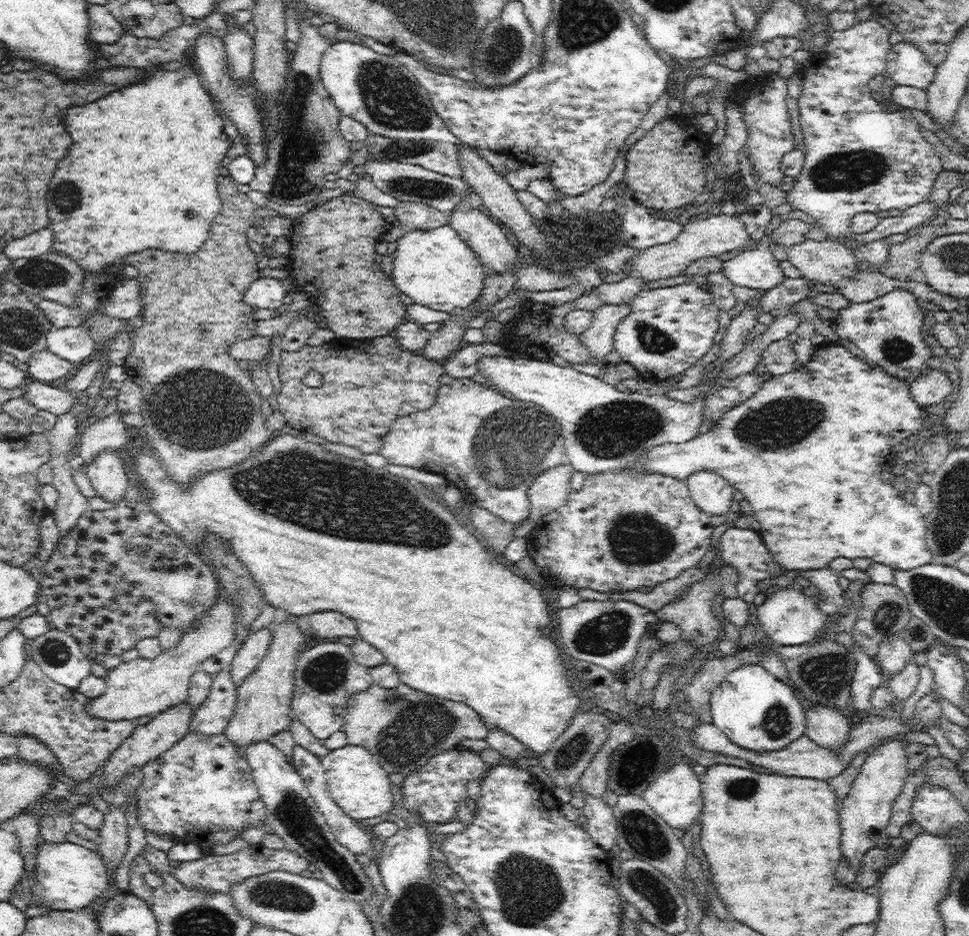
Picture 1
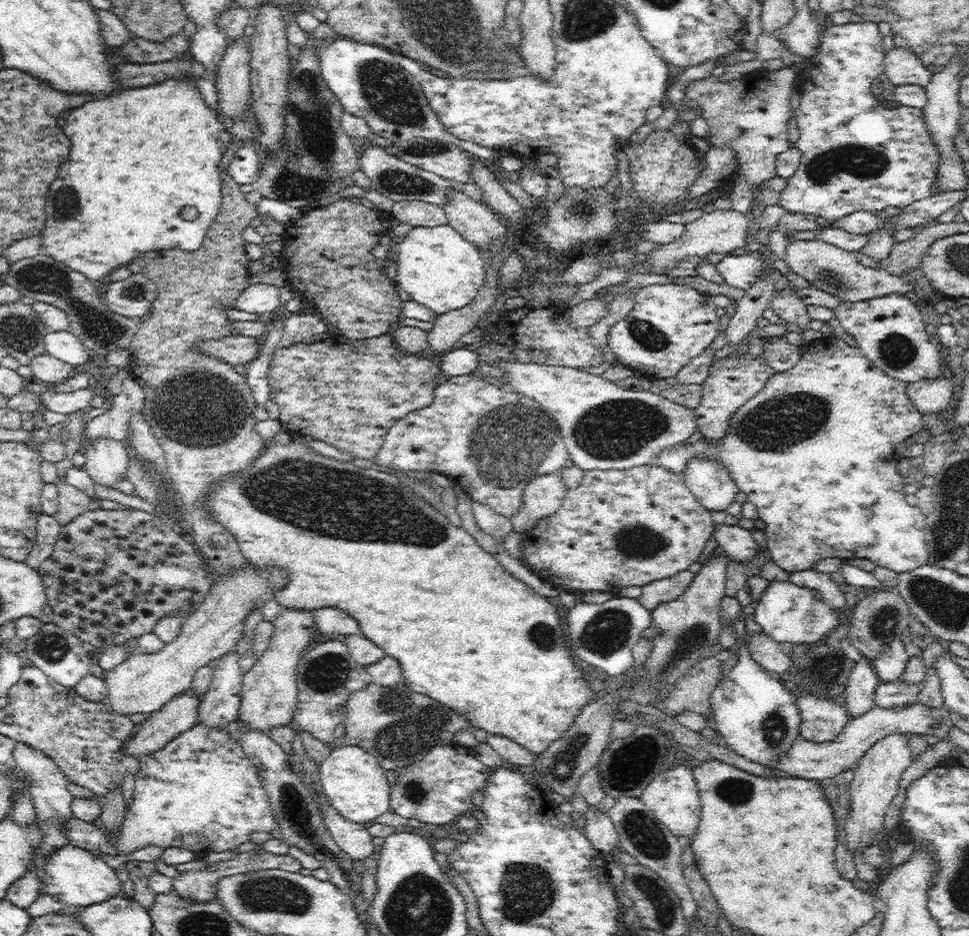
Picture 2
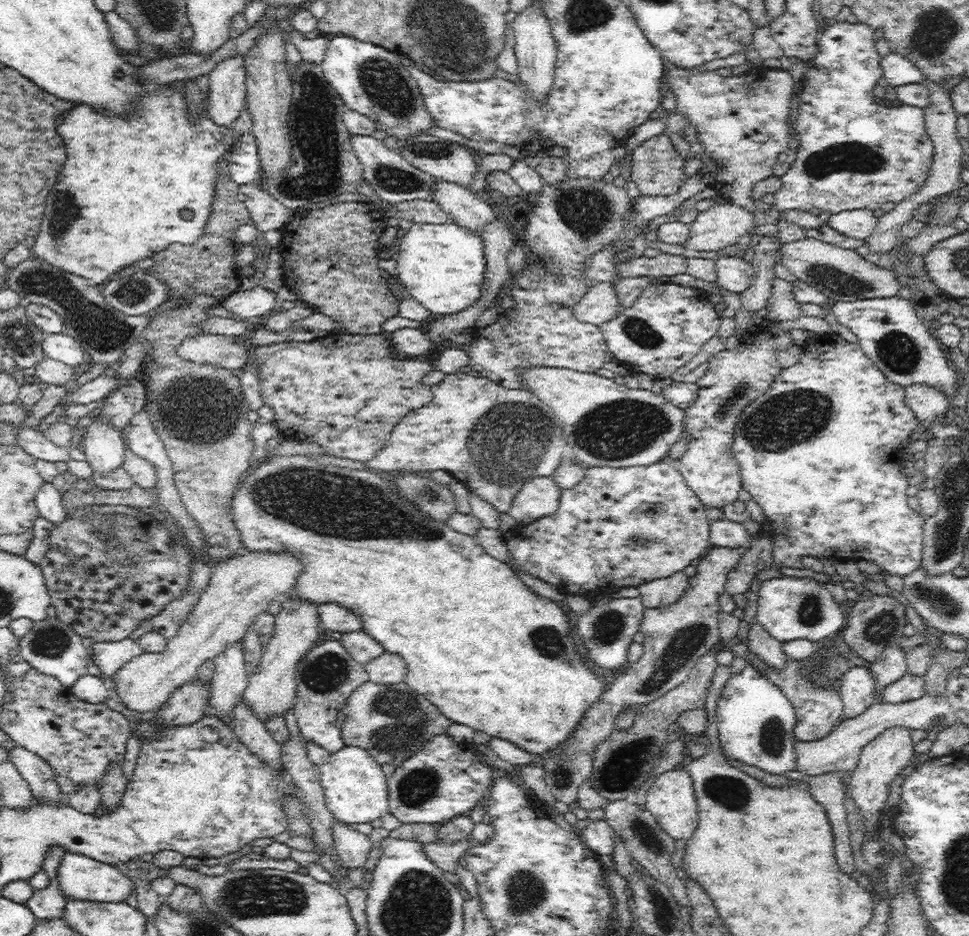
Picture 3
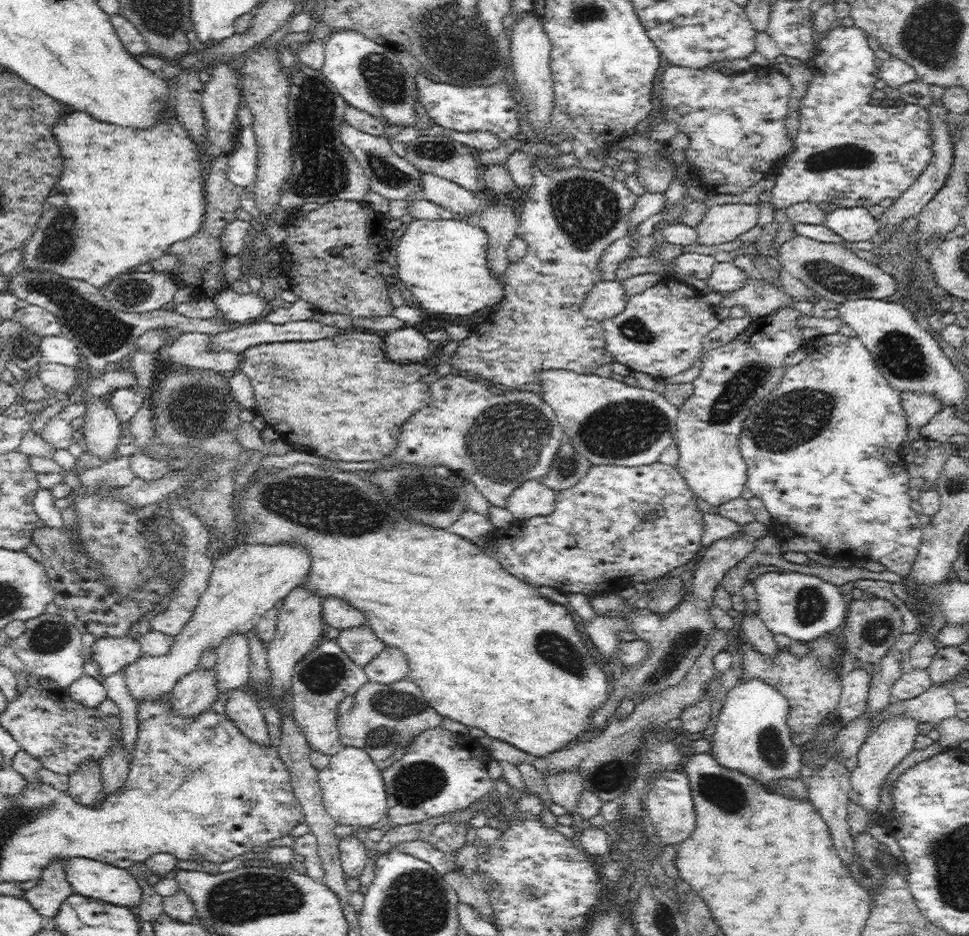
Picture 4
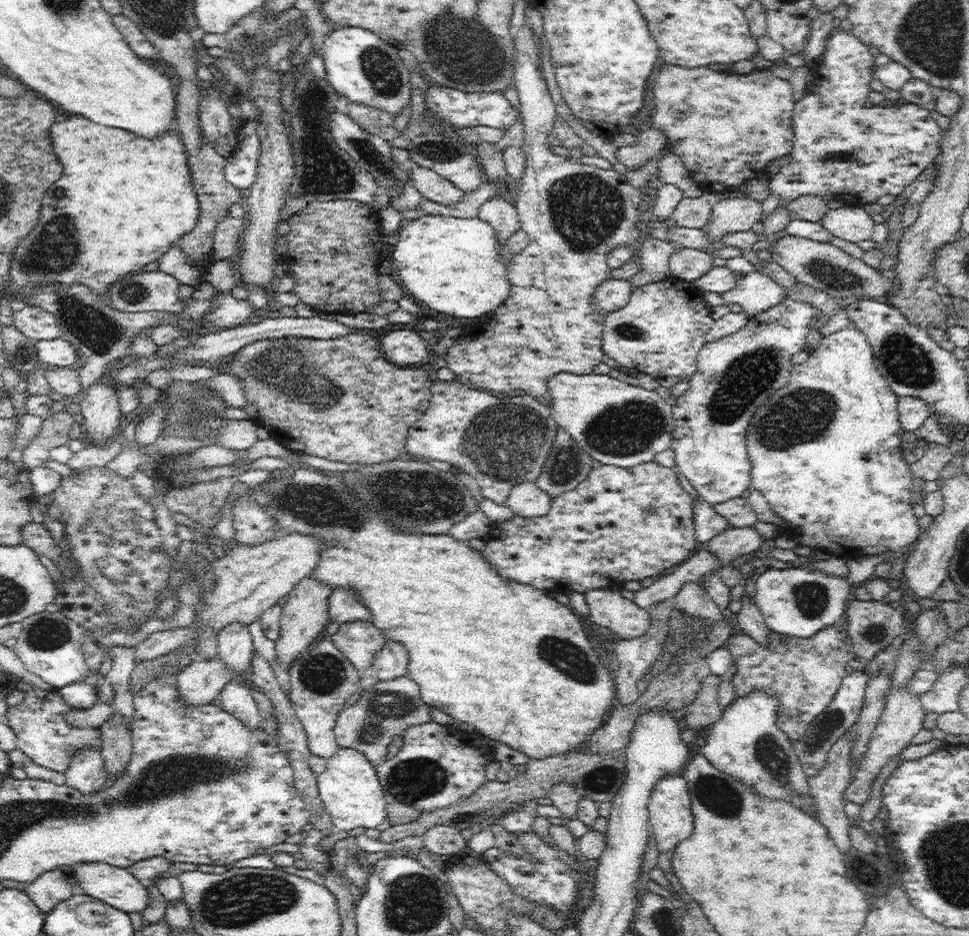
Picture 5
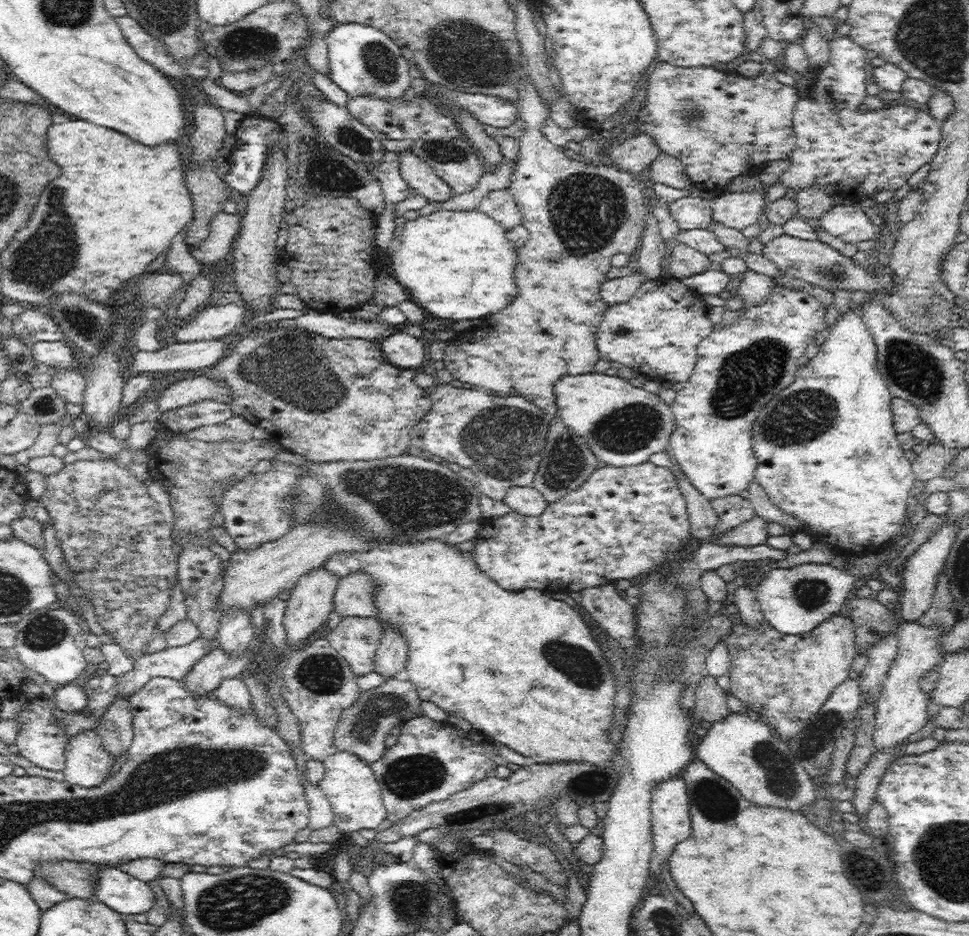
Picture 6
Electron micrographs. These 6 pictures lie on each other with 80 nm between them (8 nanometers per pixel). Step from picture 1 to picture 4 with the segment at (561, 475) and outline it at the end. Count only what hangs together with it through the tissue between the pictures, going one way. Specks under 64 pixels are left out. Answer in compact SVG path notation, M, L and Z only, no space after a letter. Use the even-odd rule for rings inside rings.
M529 479L522 486L510 494L506 507L513 514L515 520L525 521L534 516L548 515L554 510L554 498L557 492L545 486L541 480Z

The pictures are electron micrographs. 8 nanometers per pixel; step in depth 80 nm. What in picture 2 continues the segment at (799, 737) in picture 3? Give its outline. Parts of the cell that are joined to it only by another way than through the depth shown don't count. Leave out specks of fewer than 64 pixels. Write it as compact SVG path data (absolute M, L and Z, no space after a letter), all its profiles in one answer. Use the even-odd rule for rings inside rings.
M792 690L800 711L800 736L814 742L836 738L848 724L846 706L837 700L816 696L807 690Z

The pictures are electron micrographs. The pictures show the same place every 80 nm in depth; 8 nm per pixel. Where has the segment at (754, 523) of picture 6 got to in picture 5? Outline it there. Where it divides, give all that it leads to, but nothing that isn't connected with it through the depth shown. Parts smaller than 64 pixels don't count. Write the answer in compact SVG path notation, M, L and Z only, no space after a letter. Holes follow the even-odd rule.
M753 526L732 527L708 540L706 548L721 560L722 565L730 565L738 557L761 548L763 540Z

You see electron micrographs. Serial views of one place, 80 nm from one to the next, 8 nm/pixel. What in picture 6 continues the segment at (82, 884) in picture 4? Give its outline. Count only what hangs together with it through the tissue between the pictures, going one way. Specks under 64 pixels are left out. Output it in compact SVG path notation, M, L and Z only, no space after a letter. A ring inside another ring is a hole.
M112 865L99 872L94 897L126 916L148 912L156 902L156 894L149 883Z

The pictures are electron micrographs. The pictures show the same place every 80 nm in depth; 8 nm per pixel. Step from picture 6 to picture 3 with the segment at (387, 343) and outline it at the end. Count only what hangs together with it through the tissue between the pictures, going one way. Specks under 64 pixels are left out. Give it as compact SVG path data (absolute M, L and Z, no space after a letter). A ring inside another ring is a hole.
M400 328L389 334L393 351L403 359L416 359L428 351L431 338L417 328Z

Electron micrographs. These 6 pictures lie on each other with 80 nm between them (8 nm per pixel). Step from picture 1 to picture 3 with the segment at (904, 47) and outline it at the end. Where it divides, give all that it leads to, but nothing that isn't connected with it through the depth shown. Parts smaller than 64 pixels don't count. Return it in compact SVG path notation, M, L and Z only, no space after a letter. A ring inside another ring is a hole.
M890 51L889 54L881 58L883 77L892 87L899 87L904 84L926 83L924 74L920 69L909 61L904 55Z

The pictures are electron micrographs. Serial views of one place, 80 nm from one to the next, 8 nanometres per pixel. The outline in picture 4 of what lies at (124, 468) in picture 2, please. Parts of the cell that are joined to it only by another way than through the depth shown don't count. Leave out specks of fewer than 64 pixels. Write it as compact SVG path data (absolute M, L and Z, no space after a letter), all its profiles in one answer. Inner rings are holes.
M98 396L92 400L85 400L87 412L85 424L82 428L84 436L83 442L86 443L87 452L103 458L103 460L114 460L117 458L116 450L122 435L121 421L108 405L108 397Z

